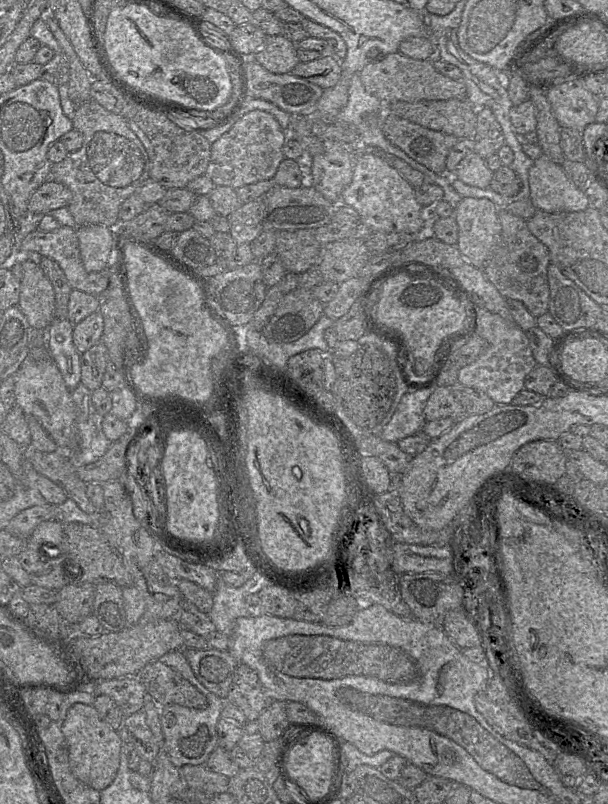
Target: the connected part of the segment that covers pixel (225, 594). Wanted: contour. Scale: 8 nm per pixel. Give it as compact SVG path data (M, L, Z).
M219 574L217 588L213 593L214 604L208 613L217 631L230 636L238 618L266 614L262 605L250 606L246 603L246 596L250 593L257 593L255 577L240 587L233 587L225 583Z

